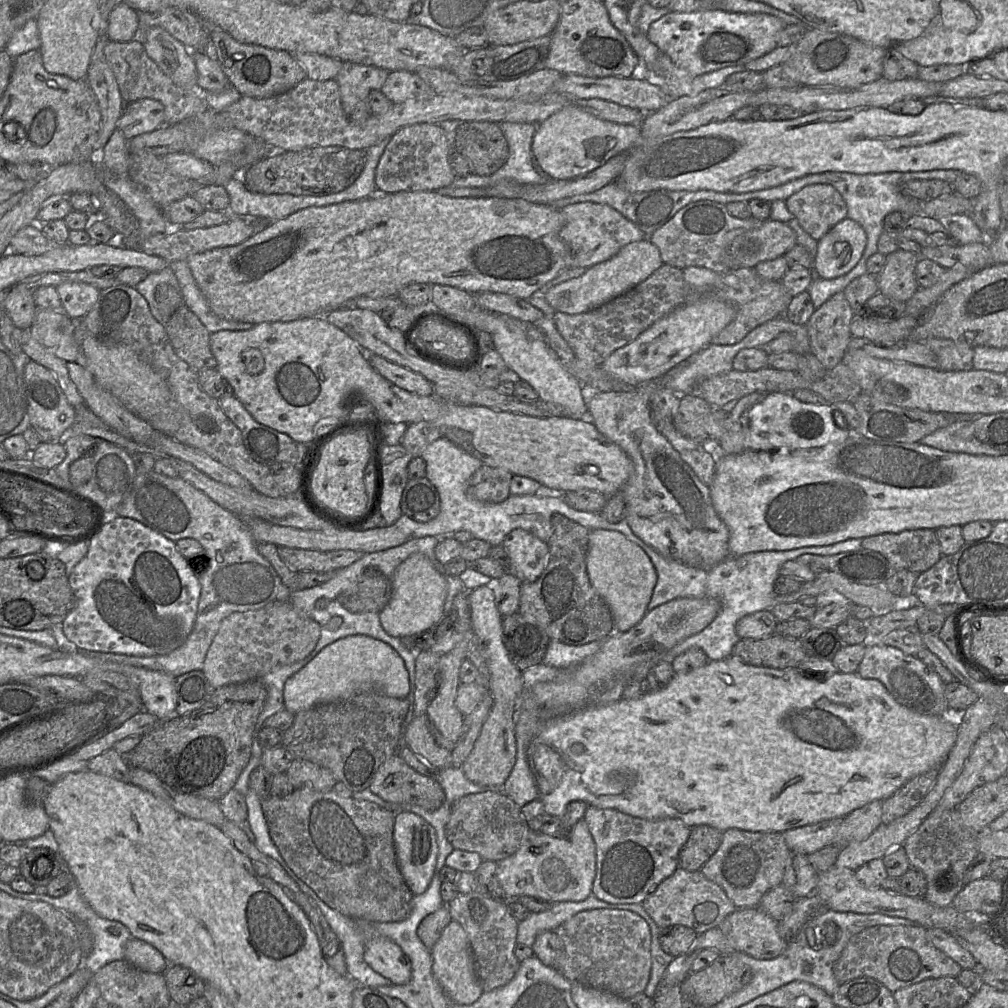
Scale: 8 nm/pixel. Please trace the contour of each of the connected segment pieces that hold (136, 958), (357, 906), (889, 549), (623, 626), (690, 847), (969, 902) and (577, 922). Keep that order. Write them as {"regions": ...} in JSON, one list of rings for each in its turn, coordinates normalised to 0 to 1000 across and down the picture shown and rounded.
{"regions":[[[[130,930],[123,939],[123,952],[148,965],[163,966],[169,957],[152,938],[133,930]]],[[[296,782],[284,790],[268,789],[259,794],[267,828],[280,851],[305,879],[327,901],[368,916],[398,915],[404,912],[410,900],[410,886],[403,877],[391,841],[392,808],[372,797],[341,792],[332,785],[313,785]]],[[[908,525],[878,529],[855,536],[855,545],[871,548],[891,566],[915,568],[935,553],[928,526]]],[[[586,526],[581,561],[586,580],[606,605],[609,626],[622,627],[632,620],[642,608],[652,578],[650,562],[640,547],[615,528]]],[[[702,818],[688,820],[675,843],[673,860],[685,865],[694,863],[713,840],[716,826]]],[[[975,870],[957,877],[943,898],[952,905],[977,910],[990,902],[992,894],[992,874]]],[[[623,903],[576,904],[550,923],[560,939],[559,968],[566,975],[624,992],[639,983],[646,965],[646,926],[643,916]]]]}

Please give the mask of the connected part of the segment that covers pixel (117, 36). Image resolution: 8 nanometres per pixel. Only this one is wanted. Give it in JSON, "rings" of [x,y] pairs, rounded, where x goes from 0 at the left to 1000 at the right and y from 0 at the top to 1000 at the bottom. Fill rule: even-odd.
{"rings":[[[119,1],[112,8],[107,18],[107,38],[115,42],[127,42],[136,38],[138,20],[137,11]]]}

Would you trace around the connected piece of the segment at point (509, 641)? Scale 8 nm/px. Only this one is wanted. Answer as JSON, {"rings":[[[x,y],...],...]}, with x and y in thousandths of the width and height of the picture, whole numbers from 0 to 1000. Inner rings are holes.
{"rings":[[[512,607],[498,613],[498,626],[505,652],[517,667],[539,657],[547,634],[537,621]]]}

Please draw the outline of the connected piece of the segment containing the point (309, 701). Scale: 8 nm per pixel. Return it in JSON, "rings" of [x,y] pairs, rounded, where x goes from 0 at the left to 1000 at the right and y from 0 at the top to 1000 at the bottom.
{"rings":[[[353,629],[322,641],[282,680],[282,700],[291,708],[312,700],[344,693],[362,686],[376,686],[390,692],[406,688],[406,669],[399,652],[384,638]]]}

